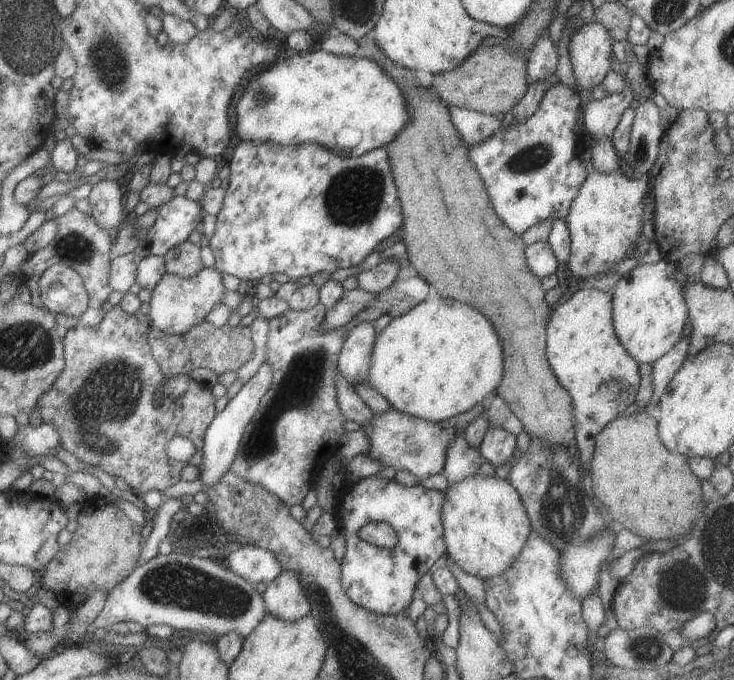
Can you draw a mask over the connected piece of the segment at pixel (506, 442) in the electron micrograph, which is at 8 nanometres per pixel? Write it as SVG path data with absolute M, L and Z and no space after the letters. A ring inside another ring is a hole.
M488 425L478 448L483 460L493 467L513 463L515 450L515 436L495 425Z

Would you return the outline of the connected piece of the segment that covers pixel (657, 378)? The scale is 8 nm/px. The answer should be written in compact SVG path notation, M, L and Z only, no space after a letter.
M688 337L680 338L662 357L651 364L652 395L645 409L652 408L671 380L673 373L682 366L688 354L690 340Z

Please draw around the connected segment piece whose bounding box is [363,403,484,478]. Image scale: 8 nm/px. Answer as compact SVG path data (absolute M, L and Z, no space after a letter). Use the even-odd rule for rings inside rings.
M477 403L473 408L438 424L415 418L395 409L389 409L381 415L373 414L370 423L363 425L363 430L369 439L367 456L382 462L385 467L392 466L397 472L407 470L413 476L417 476L416 478L442 473L444 456L450 442L463 435L469 423L483 412L483 404Z

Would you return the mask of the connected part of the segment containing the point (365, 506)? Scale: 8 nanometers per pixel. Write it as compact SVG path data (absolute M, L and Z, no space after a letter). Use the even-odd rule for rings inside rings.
M376 475L360 478L351 486L341 490L341 504L339 506L339 522L345 537L345 552L340 562L340 583L343 592L349 600L358 607L363 607L376 615L399 614L407 609L411 602L411 594L416 589L416 582L436 565L439 556L446 553L446 544L443 538L441 511L444 501L443 491L427 489L415 483L405 487L395 479L378 478ZM370 522L387 522L397 535L397 544L393 548L379 548L359 538L357 531L364 524Z

